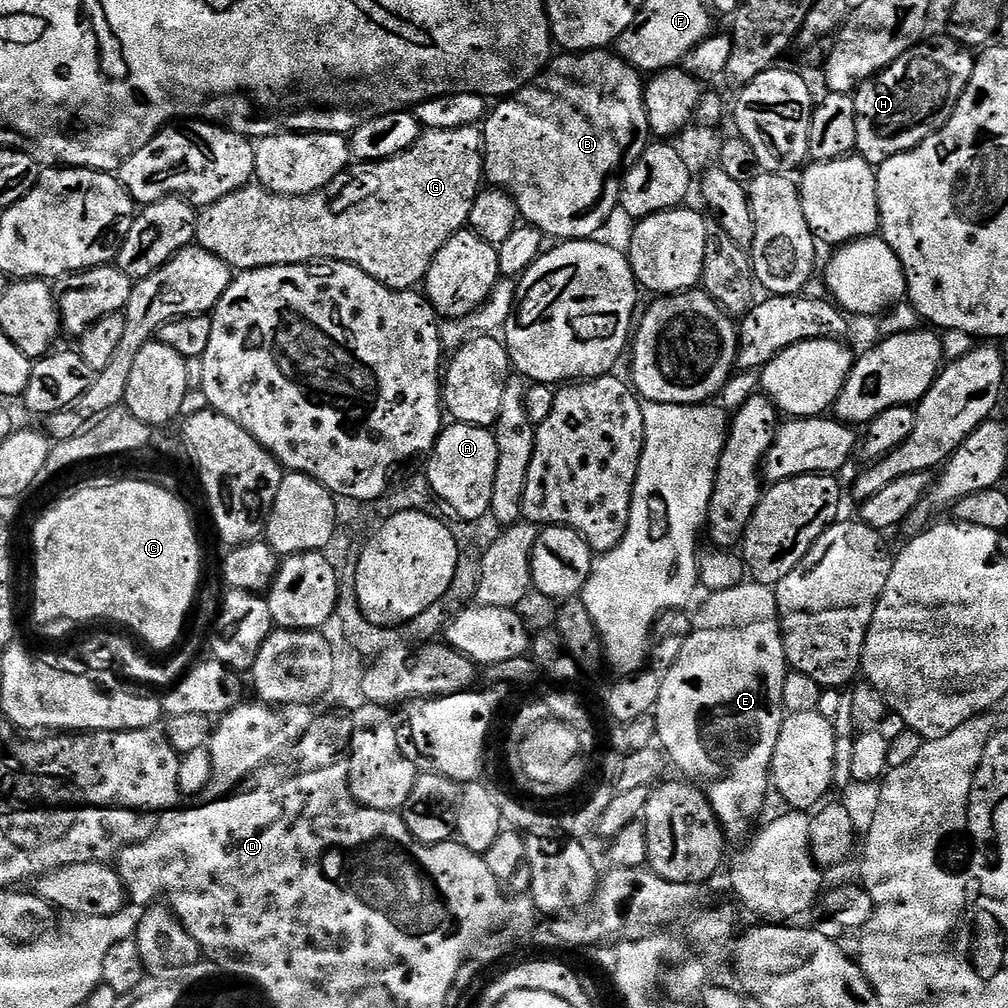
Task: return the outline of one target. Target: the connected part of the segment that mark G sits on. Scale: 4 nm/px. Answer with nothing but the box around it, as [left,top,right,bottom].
[195,127,485,278]

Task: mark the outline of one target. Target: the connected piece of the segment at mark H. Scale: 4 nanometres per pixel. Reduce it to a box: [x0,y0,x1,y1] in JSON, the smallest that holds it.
[855,35,976,158]

